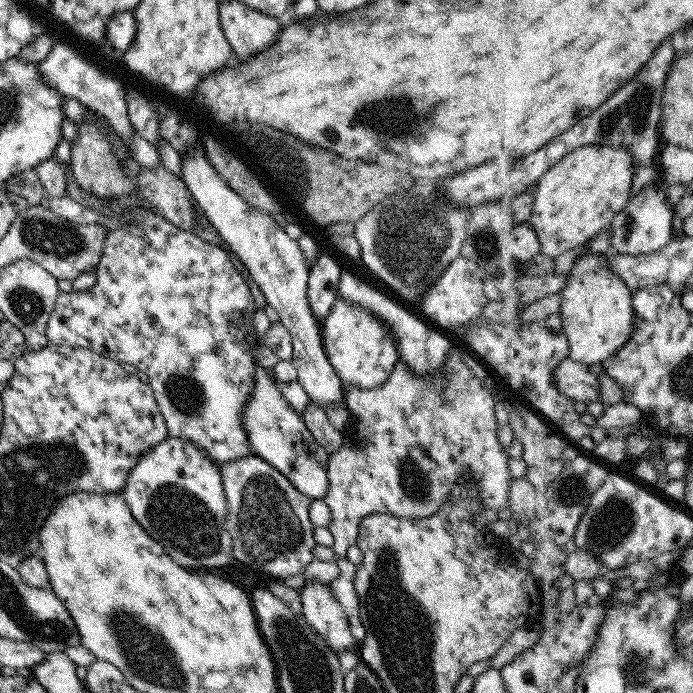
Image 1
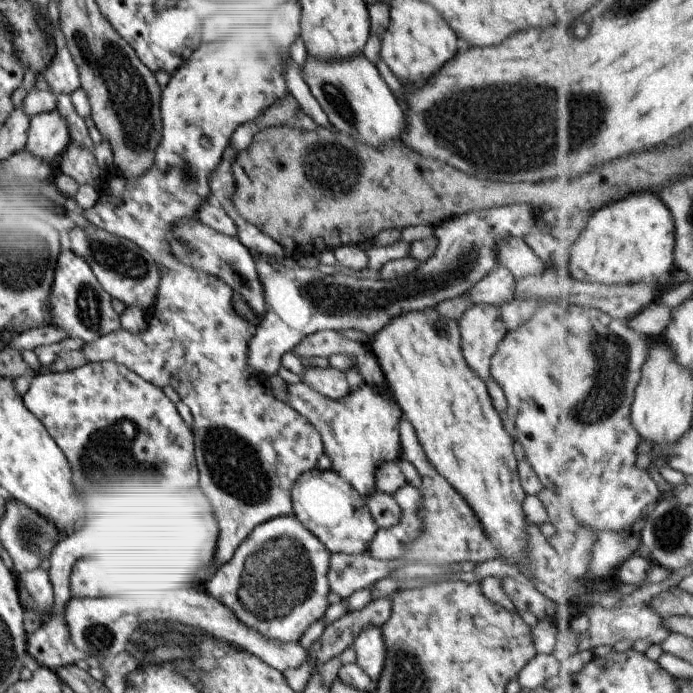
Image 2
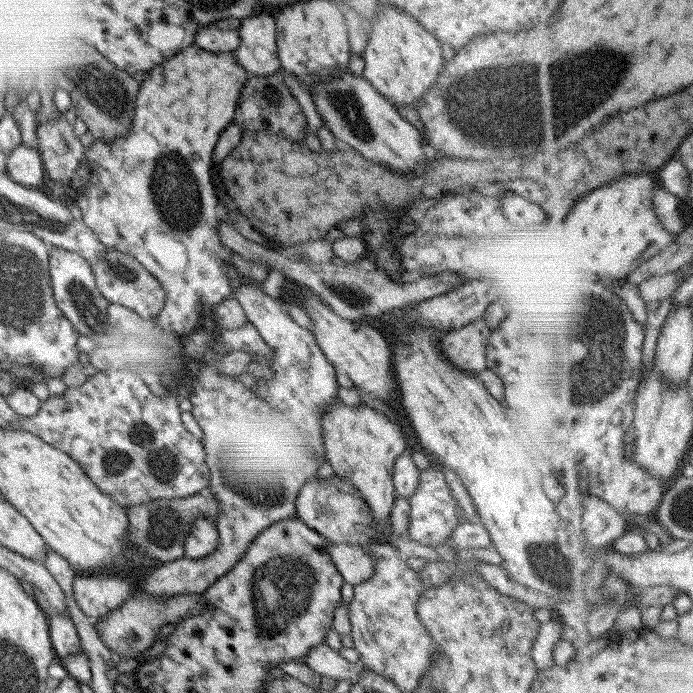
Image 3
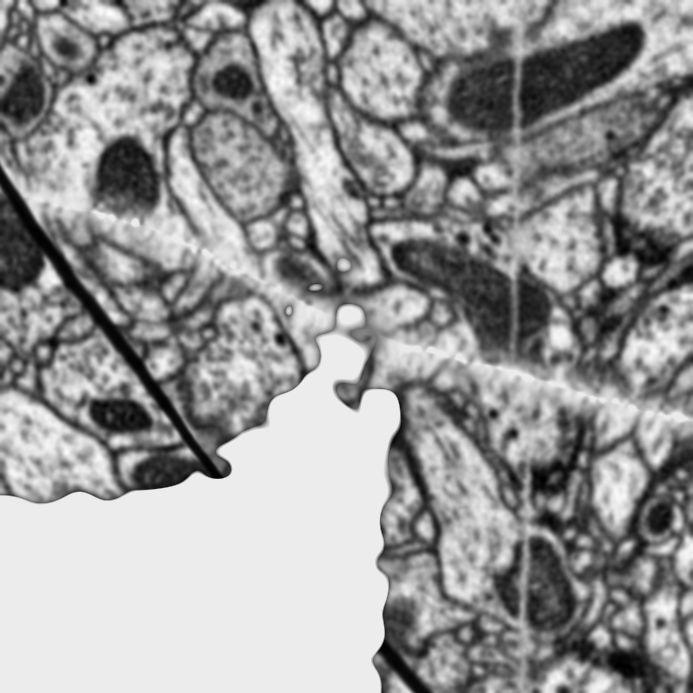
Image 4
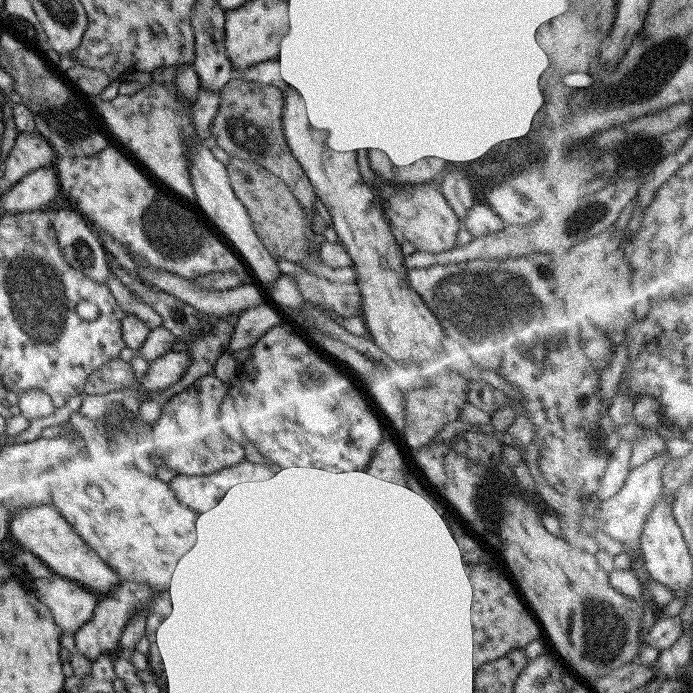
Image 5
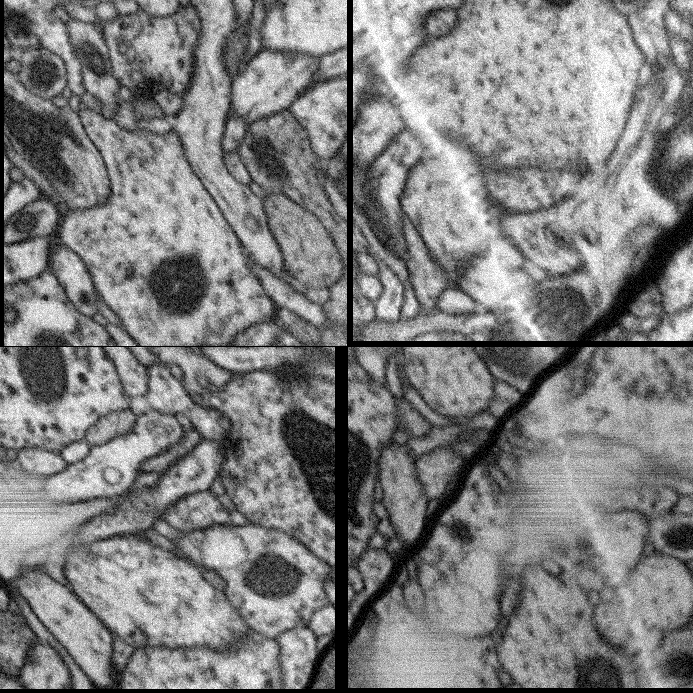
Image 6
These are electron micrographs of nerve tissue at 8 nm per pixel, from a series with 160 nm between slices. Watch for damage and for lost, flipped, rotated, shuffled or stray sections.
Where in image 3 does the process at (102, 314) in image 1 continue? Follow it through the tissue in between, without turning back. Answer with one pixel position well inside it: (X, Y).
(150, 195)

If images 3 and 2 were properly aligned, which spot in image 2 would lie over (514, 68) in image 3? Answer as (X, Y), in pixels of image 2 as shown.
(532, 86)

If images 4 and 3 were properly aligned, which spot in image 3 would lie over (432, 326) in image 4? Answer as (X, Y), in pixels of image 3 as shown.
(480, 335)

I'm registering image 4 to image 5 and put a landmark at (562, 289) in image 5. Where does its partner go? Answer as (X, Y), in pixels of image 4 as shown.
(518, 257)

